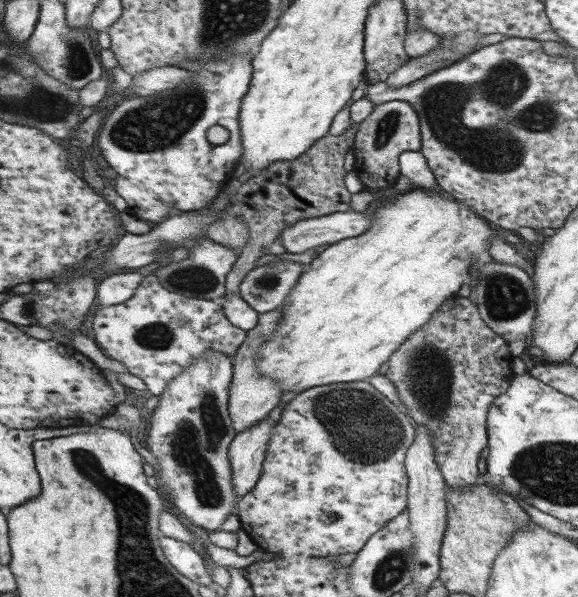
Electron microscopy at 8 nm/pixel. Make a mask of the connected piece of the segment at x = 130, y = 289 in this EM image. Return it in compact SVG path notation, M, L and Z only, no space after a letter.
M116 271L115 273L119 273L119 275L110 273L104 276L98 286L99 301L105 307L129 300L135 294L141 280L143 280L139 272L121 273L121 271Z

